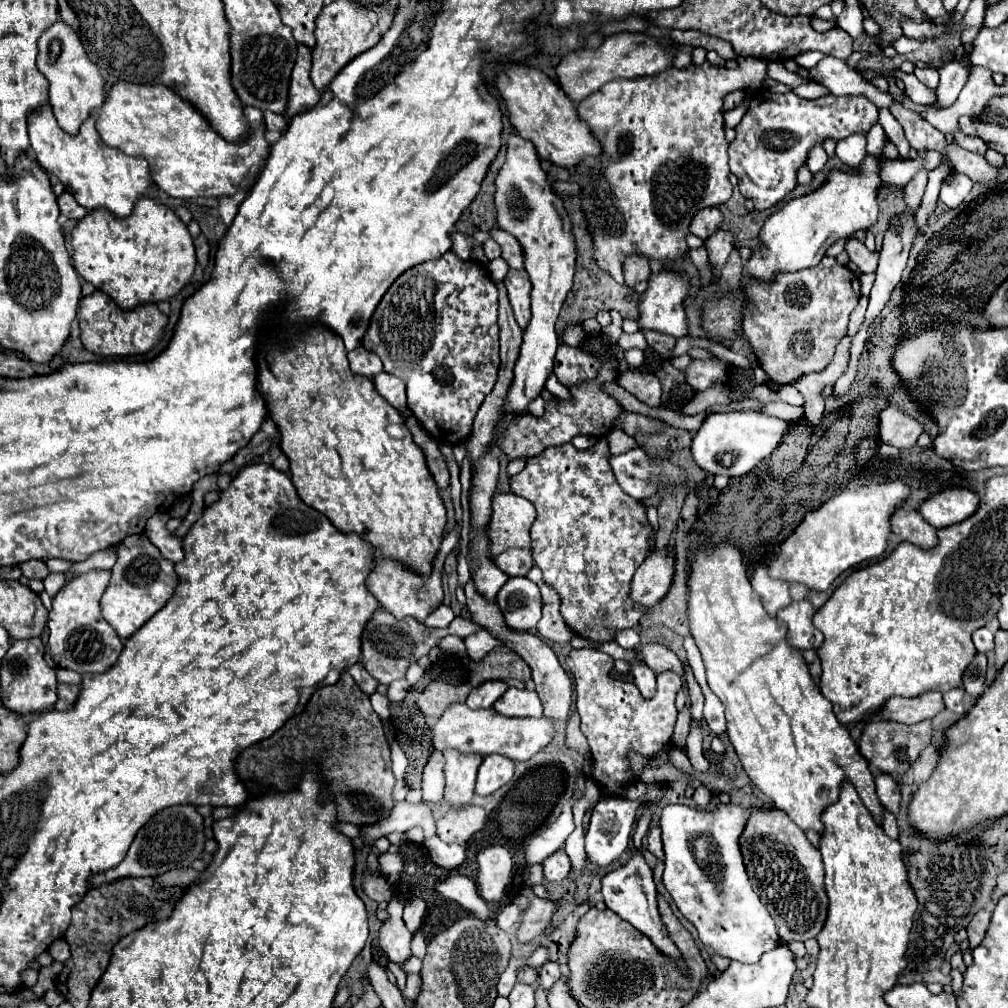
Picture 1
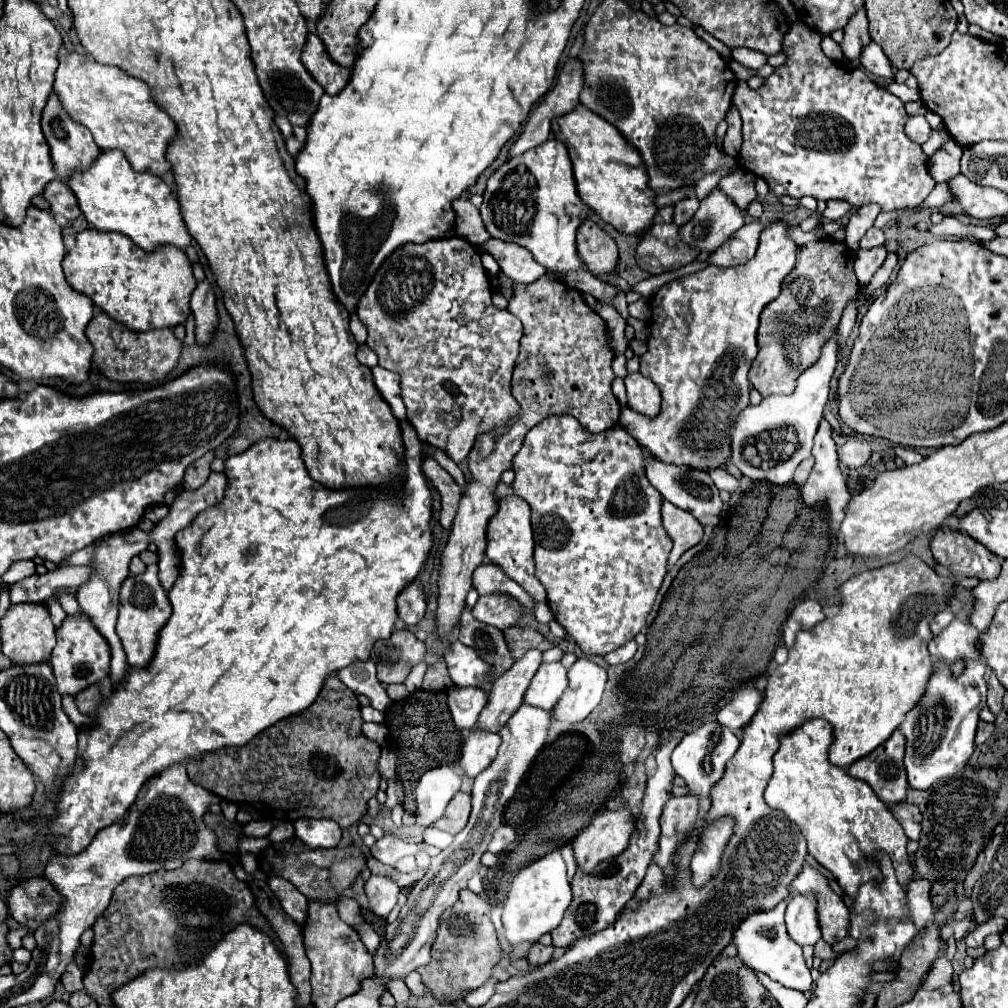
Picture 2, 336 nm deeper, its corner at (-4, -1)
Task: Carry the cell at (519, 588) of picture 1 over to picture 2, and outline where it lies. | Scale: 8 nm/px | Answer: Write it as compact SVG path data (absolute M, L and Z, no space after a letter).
M491 593L479 597L477 605L473 607L473 617L497 629L507 629L517 625L523 613L521 613L521 605L517 605L513 597L507 597L505 593Z

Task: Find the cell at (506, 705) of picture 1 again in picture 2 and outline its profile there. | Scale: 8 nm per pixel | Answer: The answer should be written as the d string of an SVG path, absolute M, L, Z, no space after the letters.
M543 663L525 691L525 705L553 709L563 691L567 689L567 671L561 663Z

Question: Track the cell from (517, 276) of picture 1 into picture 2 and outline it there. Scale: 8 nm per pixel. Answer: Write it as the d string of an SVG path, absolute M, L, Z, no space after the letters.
M489 239L485 245L481 245L483 251L489 251L495 261L499 263L501 271L513 281L513 283L533 283L547 271L533 261L533 255L527 249L521 249L521 245L509 245L499 239Z

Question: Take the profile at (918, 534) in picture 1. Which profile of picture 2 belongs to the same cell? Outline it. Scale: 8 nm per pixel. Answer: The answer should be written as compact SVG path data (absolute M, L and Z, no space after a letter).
M941 527L933 533L929 547L937 565L947 567L957 579L977 577L983 581L997 577L997 571L1001 571L999 557L961 531Z

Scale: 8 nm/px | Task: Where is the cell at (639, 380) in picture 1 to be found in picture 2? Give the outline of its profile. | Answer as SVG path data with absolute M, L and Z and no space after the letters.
M631 373L625 377L625 387L627 387L627 405L643 413L647 417L655 417L661 411L661 395L657 385L641 375L641 373Z

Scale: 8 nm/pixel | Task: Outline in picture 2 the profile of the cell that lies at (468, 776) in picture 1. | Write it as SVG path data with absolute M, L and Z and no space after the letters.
M533 649L525 653L525 657L517 659L513 667L507 669L501 677L497 677L489 693L489 703L481 711L473 729L499 733L501 727L509 721L509 717L521 707L525 689L533 679L533 675L537 673L539 665L541 665L541 651Z

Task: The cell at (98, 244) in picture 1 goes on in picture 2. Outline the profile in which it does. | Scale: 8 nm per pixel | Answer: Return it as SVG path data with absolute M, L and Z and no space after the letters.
M85 229L77 235L77 245L65 255L63 271L69 285L85 293L109 317L133 331L175 327L189 315L189 299L197 285L191 261L175 245L161 245L153 253L137 249L121 233Z

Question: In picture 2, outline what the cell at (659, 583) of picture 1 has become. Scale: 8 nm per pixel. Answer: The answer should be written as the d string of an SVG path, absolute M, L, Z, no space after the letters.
M663 501L661 515L663 515L663 527L673 541L673 549L669 553L667 567L673 567L687 549L691 549L693 545L697 545L701 541L703 527L691 513L685 513L683 509L669 505L669 501Z

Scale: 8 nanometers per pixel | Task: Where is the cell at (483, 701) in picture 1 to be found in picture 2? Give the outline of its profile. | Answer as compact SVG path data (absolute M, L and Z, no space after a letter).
M451 687L447 693L451 717L459 729L471 729L487 705L487 695L481 687Z

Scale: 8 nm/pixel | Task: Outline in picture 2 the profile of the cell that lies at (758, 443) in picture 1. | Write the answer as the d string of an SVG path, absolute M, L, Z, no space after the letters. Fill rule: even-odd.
M837 333L827 341L827 345L823 345L823 353L821 353L821 359L819 359L819 365L813 365L811 369L807 369L805 373L801 373L799 381L797 381L797 391L793 395L769 395L765 397L757 407L749 405L747 409L743 409L735 421L735 429L731 433L731 463L739 467L739 471L749 477L749 479L755 479L755 481L771 481L775 485L785 485L793 479L793 473L797 469L797 465L811 457L811 447L813 447L813 435L817 431L817 425L819 421L823 419L823 407L827 403L827 397L829 397L829 381L833 377L833 371L835 371L835 365L837 365ZM783 427L793 427L795 429L795 435L799 437L799 447L795 449L795 453L789 457L789 459L783 459L783 461L777 461L771 469L759 469L759 467L753 467L749 465L745 459L743 459L743 447L749 439L761 435L761 433L771 433L771 431L779 431Z

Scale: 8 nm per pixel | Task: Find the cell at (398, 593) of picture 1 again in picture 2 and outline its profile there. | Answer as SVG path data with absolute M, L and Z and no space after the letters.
M413 581L409 583L397 597L397 609L401 609L401 621L405 621L405 625L417 625L423 615L425 615L425 609L427 609L427 603L425 603L425 593L423 593L423 587Z

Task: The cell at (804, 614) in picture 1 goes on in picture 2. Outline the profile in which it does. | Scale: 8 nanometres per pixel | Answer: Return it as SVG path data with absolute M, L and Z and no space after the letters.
M805 599L801 601L787 617L787 621L783 623L783 643L787 649L793 647L795 643L795 633L801 629L811 629L813 625L817 625L819 621L825 619L825 613L821 609L821 605L815 599Z

